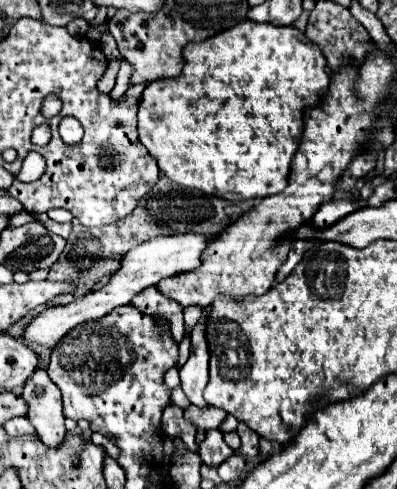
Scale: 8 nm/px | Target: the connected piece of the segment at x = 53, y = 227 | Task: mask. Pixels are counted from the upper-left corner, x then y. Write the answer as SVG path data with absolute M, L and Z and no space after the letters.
M48 219L44 225L46 225L52 233L56 233L56 235L60 235L60 237L64 237L64 239L68 239L68 235L70 235L70 231L72 231L72 223L56 223L56 221Z

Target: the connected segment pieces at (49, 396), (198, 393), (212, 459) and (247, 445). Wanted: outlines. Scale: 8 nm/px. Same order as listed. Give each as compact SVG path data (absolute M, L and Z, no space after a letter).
M38 367L22 387L22 397L28 403L28 419L46 445L60 445L66 427L62 413L62 397L56 383L44 367Z
M206 315L192 329L192 335L190 335L190 341L192 341L190 357L180 367L182 389L184 389L186 397L190 399L190 403L196 405L196 407L208 407L208 403L202 397L204 387L208 383L208 357L210 357L208 355L206 337L204 337L204 321L206 321Z
M208 429L204 441L198 445L198 453L200 453L200 457L206 465L216 465L218 467L222 461L226 461L230 455L234 455L234 449L228 447L222 431Z
M242 421L238 423L238 435L242 439L242 447L240 447L240 455L244 457L256 457L260 453L260 447L258 447L258 441L260 441L260 435L256 431L252 431L248 425L244 425Z

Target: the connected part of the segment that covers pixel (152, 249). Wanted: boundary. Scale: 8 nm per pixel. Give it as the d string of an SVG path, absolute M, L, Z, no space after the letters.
M186 233L186 235L170 235L170 237L154 237L150 241L144 241L142 245L134 247L132 251L128 251L122 261L120 261L120 269L112 275L112 279L98 291L90 291L84 297L74 299L68 305L60 305L60 307L50 307L44 309L40 315L32 317L32 321L24 327L24 335L22 339L28 345L44 345L48 349L54 349L58 345L58 341L76 325L90 321L90 319L100 319L104 315L108 315L110 311L114 311L116 307L122 305L130 305L132 297L138 295L142 289L156 285L160 279L182 273L182 271L192 271L200 265L200 253L204 251L206 245L206 237L204 235L194 235L194 233Z

